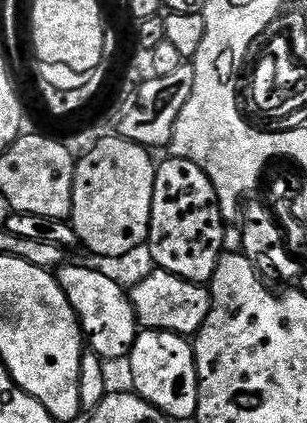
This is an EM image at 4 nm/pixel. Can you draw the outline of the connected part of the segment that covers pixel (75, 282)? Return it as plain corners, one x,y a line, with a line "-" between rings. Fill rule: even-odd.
73,261
56,268
55,274
75,313
81,318
81,329
87,336
93,355
101,361
128,356
139,334
137,313
130,292
126,288
124,291
111,276

